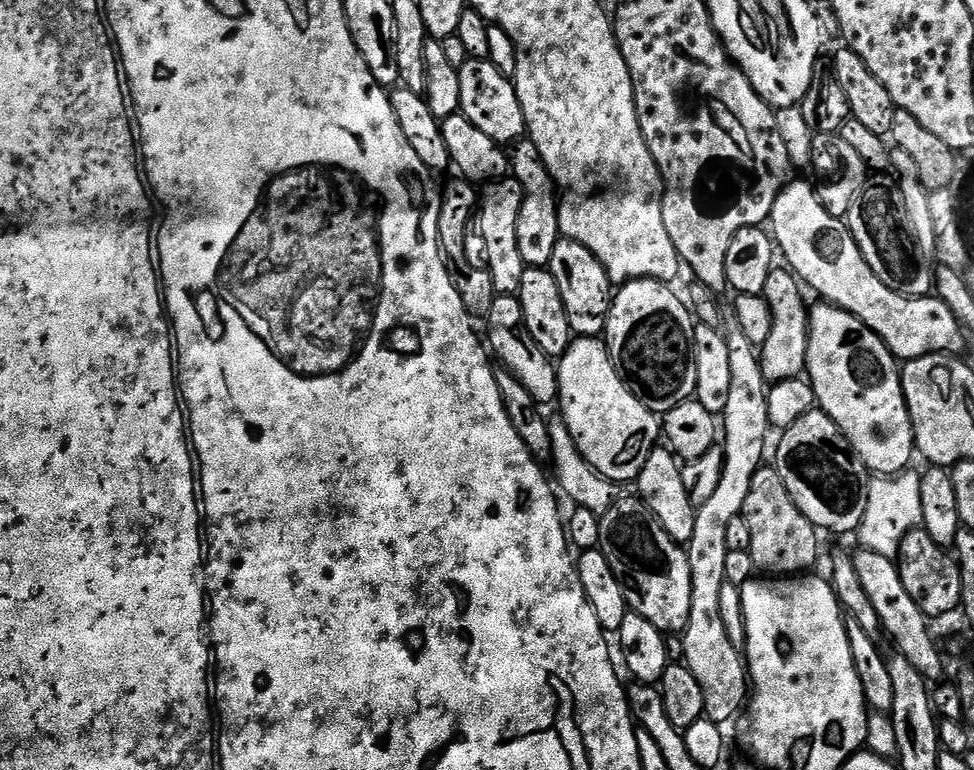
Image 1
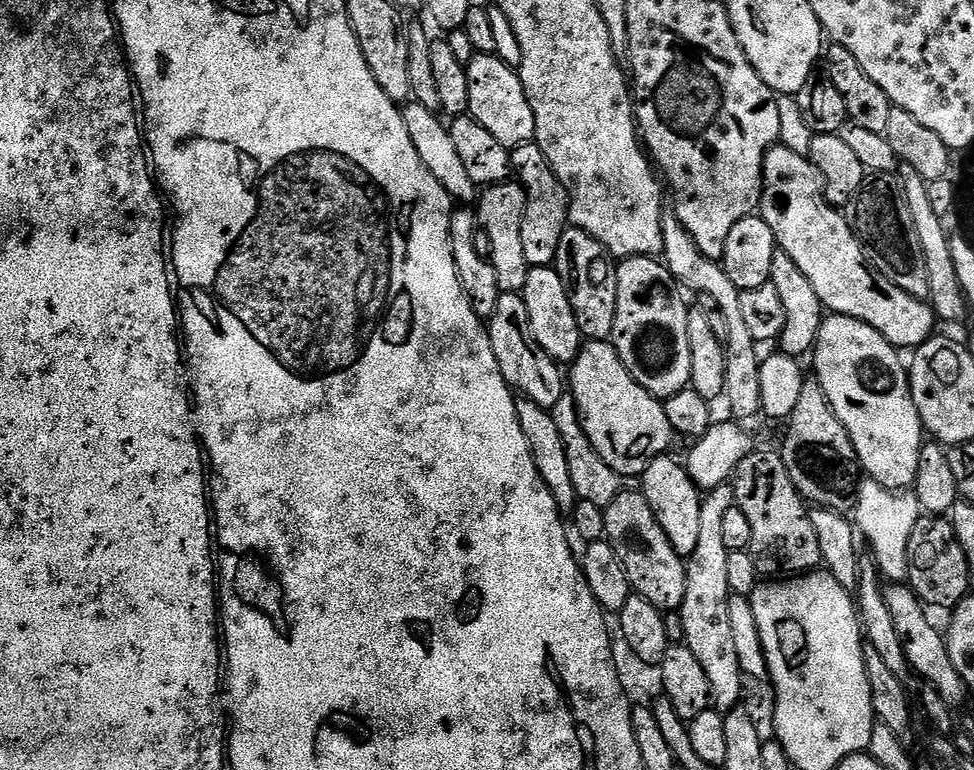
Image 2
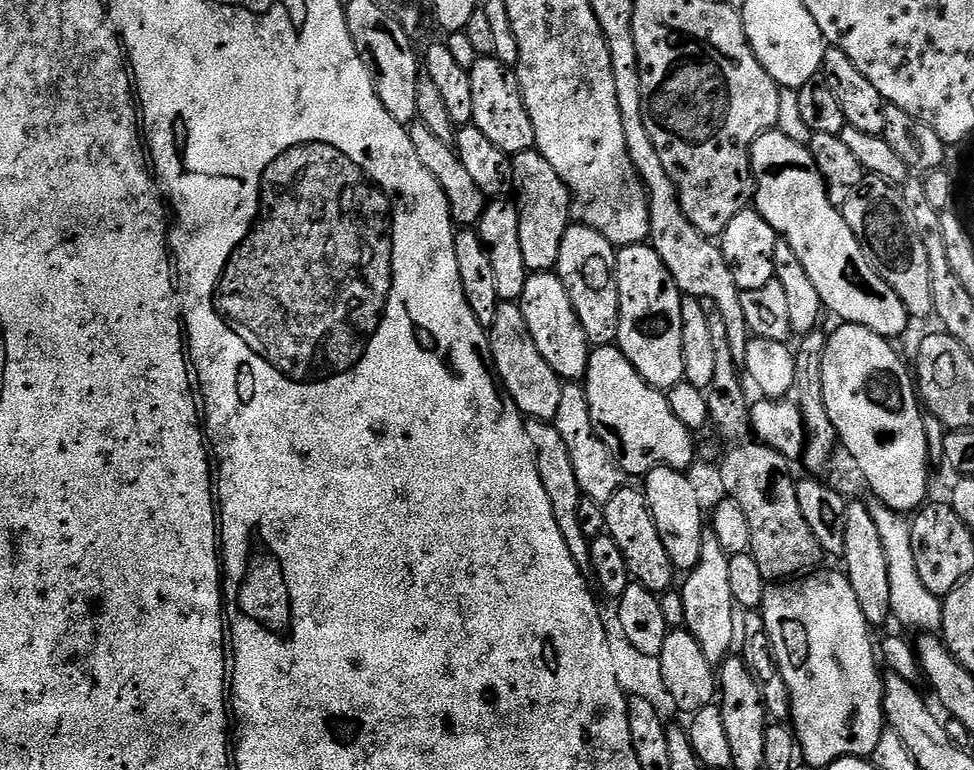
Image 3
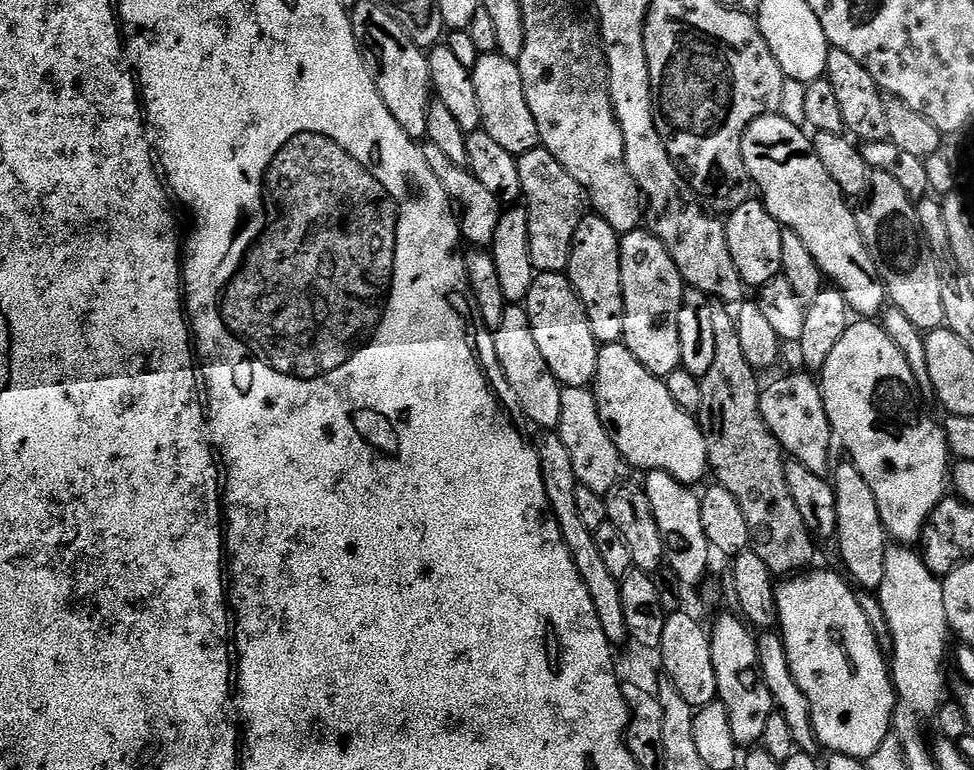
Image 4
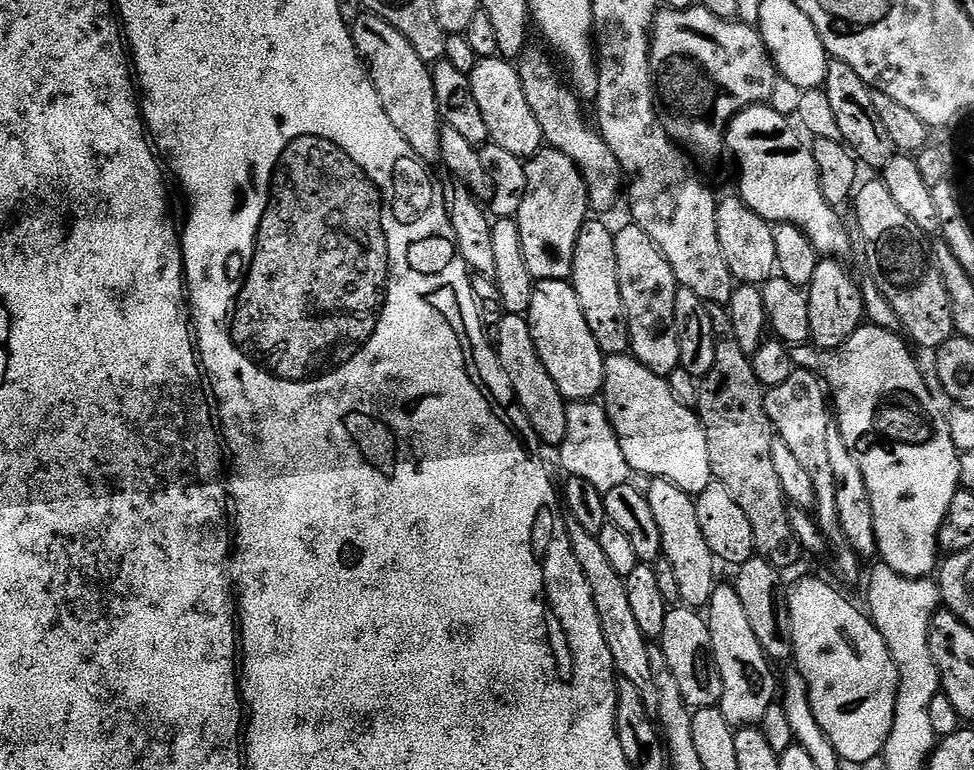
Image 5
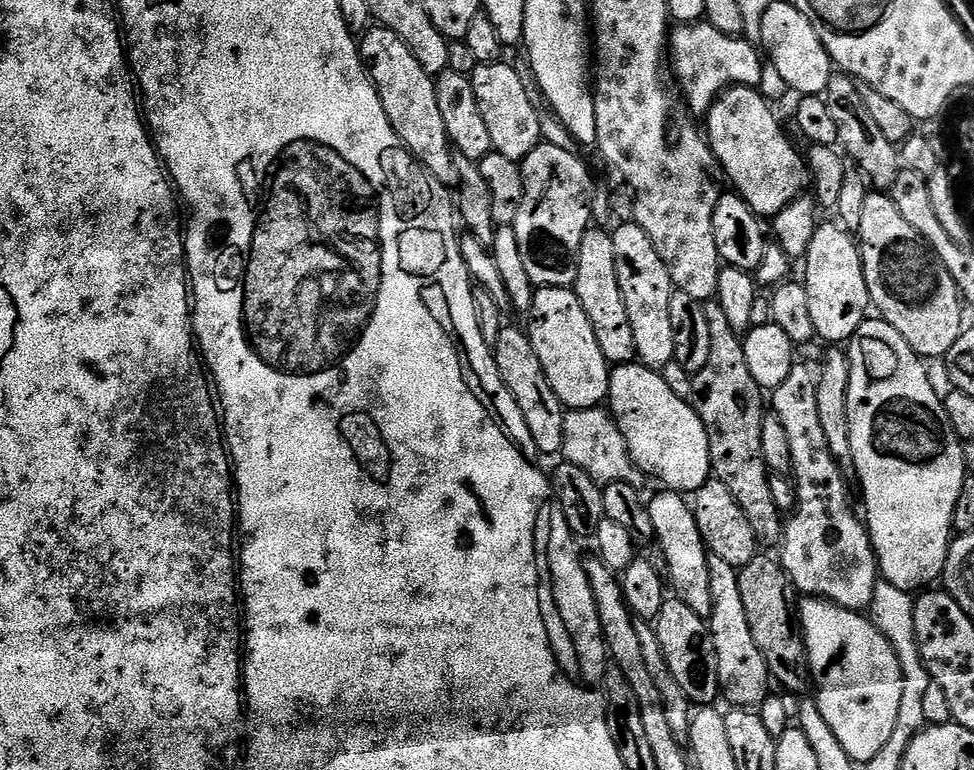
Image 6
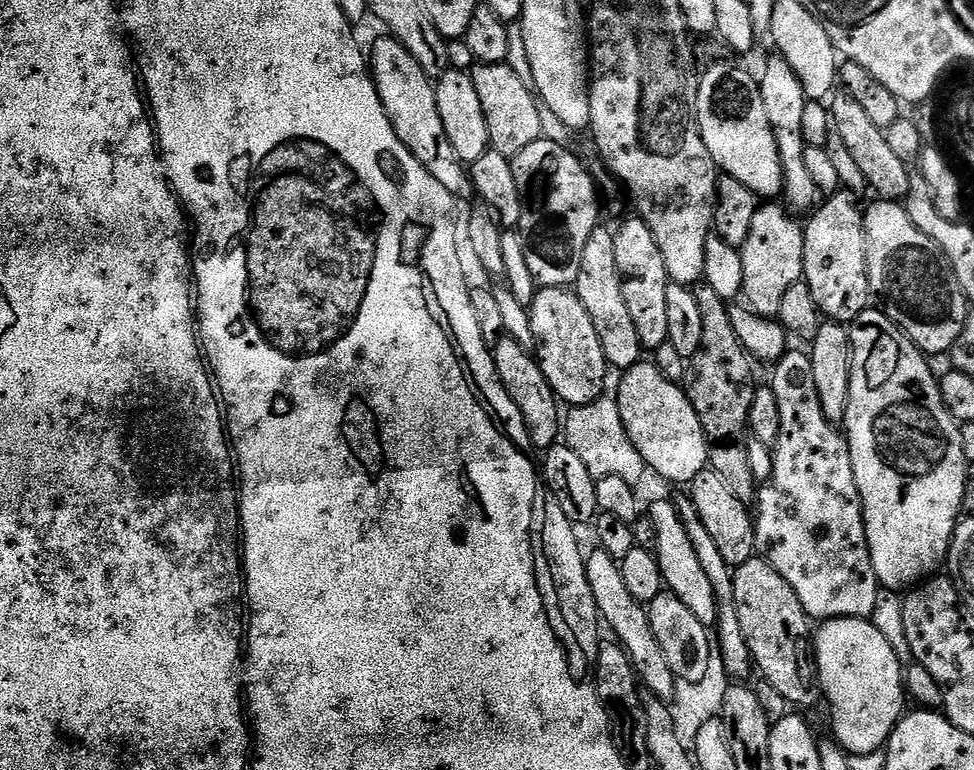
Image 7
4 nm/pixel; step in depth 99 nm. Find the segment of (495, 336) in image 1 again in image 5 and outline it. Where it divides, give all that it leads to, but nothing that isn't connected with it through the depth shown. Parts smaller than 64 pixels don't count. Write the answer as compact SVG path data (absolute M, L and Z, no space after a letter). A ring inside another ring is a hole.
M507 314L501 316L494 347L502 370L506 370L506 378L510 378L510 386L514 390L516 401L526 414L541 445L548 447L549 444L552 450L559 449L560 443L566 438L568 404L558 386L554 386L554 378L550 378L546 366L542 366L542 358L538 358L538 346L534 346L534 338L530 334L527 319L524 316Z

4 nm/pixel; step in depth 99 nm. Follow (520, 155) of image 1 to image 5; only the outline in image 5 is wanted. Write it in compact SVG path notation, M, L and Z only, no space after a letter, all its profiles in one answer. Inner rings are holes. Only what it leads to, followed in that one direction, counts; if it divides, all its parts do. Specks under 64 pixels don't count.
M545 147L525 163L526 198L514 217L520 228L522 254L526 254L526 267L533 281L571 281L574 250L584 221L589 219L588 187L578 166L566 154Z

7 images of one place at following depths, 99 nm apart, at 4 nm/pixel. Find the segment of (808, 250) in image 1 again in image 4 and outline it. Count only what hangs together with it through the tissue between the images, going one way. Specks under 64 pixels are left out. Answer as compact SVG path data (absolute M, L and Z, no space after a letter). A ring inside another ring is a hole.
M784 114L763 116L750 122L750 126L742 134L742 158L748 171L748 179L752 181L755 191L760 191L758 196L764 209L787 231L802 238L806 250L810 250L810 254L814 256L814 262L825 277L839 288L853 313L860 318L879 317L886 308L884 283L873 270L870 254L858 234L855 211L849 205L848 208L844 205L847 204L846 198L840 193L840 187L834 182L834 178L830 178L830 174L826 174L826 166L822 166L818 154L812 149L809 133L801 128L794 121L787 120Z

